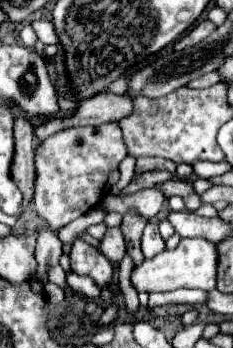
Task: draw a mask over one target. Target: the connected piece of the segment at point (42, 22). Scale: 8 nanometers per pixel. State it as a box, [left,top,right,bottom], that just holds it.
[33,19,59,45]

